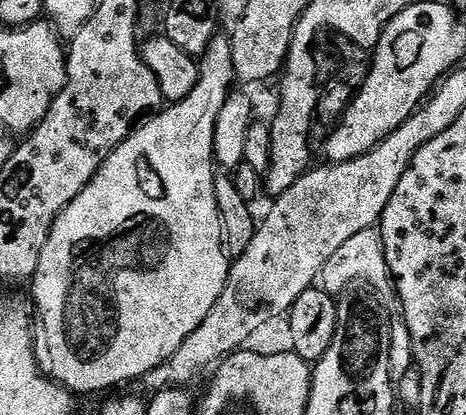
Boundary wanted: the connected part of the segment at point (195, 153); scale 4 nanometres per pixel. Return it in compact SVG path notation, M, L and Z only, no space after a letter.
M223 33L216 35L213 41L209 41L209 49L205 49L205 53L198 60L198 65L197 89L193 89L193 93L189 93L185 101L164 106L158 113L140 122L131 136L121 145L117 145L117 149L113 149L113 153L101 165L101 169L97 169L93 181L89 181L89 185L85 185L85 189L81 189L81 193L77 193L77 197L73 197L73 201L69 201L69 205L61 209L49 233L49 241L45 241L37 273L30 284L31 291L35 294L35 307L39 310L39 319L43 322L43 339L47 342L45 367L50 378L76 396L122 388L119 387L122 383L131 383L134 379L135 382L142 380L143 376L160 367L162 363L168 363L173 353L177 353L177 349L181 349L184 341L199 328L201 321L209 317L209 309L217 305L217 297L221 297L221 289L225 289L229 256L223 245L223 230L215 196L217 167L214 155L214 129L217 127L221 109L225 108L225 101L237 83L230 38Z

